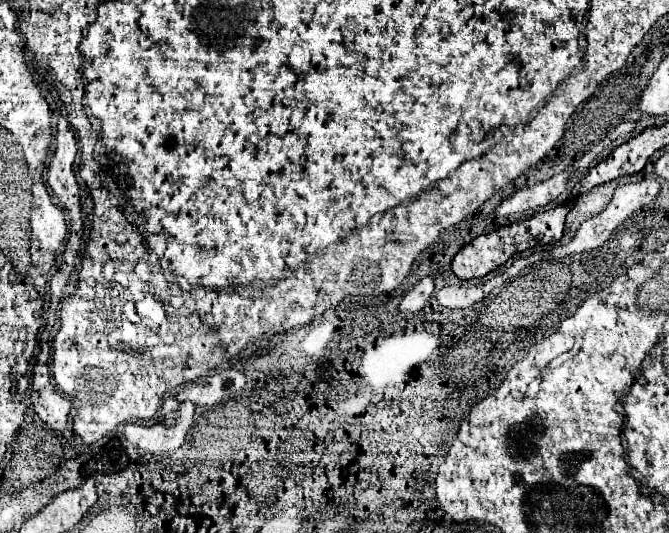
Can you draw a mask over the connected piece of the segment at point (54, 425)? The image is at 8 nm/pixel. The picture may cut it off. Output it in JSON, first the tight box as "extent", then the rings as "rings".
{"extent":[30,363,72,431],"rings":[[[36,363],[34,365],[30,401],[32,401],[32,407],[34,407],[36,415],[44,423],[48,423],[53,430],[63,431],[66,429],[72,403],[62,399],[62,395],[50,383],[46,363]]]}

